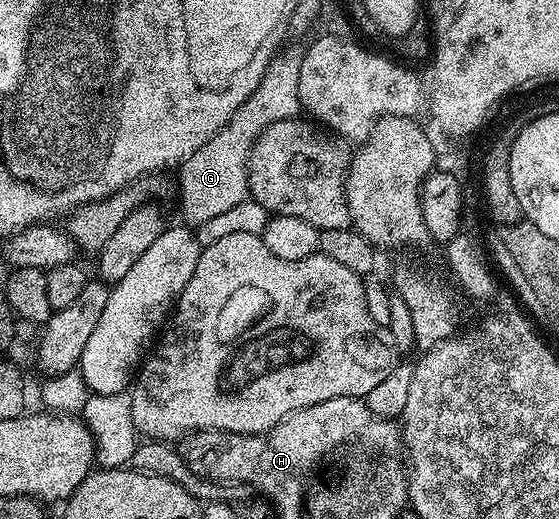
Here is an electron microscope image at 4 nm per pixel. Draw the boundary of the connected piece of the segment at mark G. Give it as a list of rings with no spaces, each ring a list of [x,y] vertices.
[[[290,50],[287,54],[279,53],[274,61],[266,67],[266,74],[260,80],[256,92],[240,104],[240,108],[188,160],[184,160],[178,174],[178,186],[182,189],[182,218],[181,221],[191,228],[208,224],[215,216],[229,212],[235,204],[250,198],[248,172],[250,171],[250,153],[256,140],[268,128],[268,124],[276,124],[280,120],[299,117],[302,105],[298,99],[300,92],[300,64],[302,54]]]

